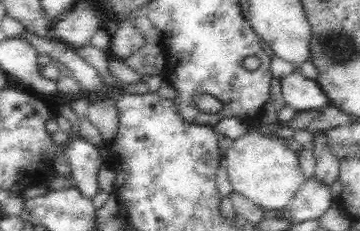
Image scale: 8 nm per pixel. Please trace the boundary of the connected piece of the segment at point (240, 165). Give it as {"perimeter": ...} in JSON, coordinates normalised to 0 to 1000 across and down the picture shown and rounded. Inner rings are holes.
{"perimeter":[[[692,567],[650,623],[625,671],[628,732],[647,831],[661,831],[736,909],[783,909],[819,831],[844,797],[847,771],[828,723],[819,654],[789,628],[789,606],[758,580]]]}

